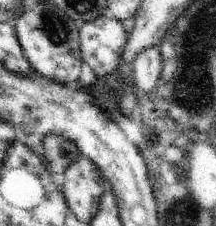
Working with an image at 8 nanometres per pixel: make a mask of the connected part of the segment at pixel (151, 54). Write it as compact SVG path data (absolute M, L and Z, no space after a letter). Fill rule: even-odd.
M160 45L142 50L134 59L132 67L132 81L137 86L137 91L149 93L155 88L162 70L163 59Z

